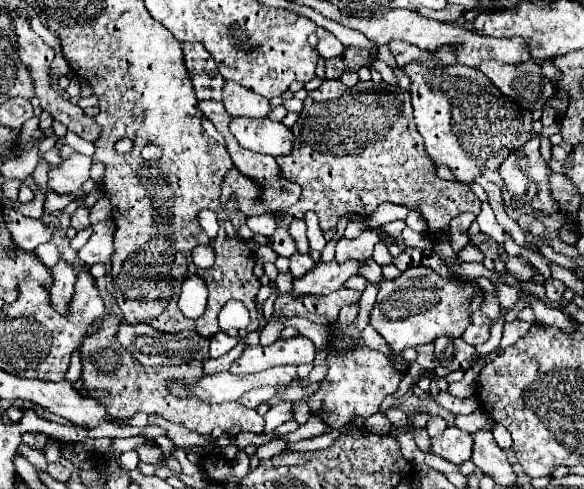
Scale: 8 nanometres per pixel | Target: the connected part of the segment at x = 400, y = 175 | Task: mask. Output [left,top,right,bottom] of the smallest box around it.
[278,79,482,235]

